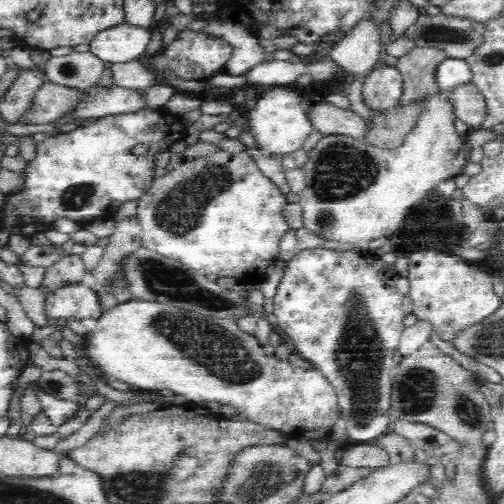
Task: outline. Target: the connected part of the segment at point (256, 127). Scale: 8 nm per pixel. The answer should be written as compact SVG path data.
M272 86L262 89L257 104L247 112L246 120L250 126L248 132L252 134L252 140L262 154L277 159L281 159L286 154L294 154L296 150L303 148L307 136L312 132L313 129L308 122L304 104L296 93L286 87Z

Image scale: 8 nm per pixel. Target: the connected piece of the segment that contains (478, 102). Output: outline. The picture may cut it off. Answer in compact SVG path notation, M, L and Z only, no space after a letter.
M471 80L452 88L448 100L452 105L455 118L460 118L465 122L470 130L481 128L486 112L485 99Z

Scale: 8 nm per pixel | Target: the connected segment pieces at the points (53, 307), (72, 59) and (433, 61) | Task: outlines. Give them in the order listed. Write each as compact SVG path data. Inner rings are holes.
M86 282L48 294L46 309L48 309L48 318L56 320L98 318L102 314L96 295Z
M90 51L50 57L43 66L46 82L68 89L90 91L102 78L105 63Z
M442 47L412 48L398 58L397 69L405 81L401 104L408 104L420 96L438 97L440 91L434 83L434 71L440 62L448 58Z

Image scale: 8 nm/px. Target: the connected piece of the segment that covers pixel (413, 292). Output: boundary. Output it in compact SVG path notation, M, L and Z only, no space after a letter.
M416 250L409 254L404 282L409 284L407 295L412 299L412 313L418 319L432 321L433 332L441 339L450 339L465 326L480 322L492 314L503 301L493 291L492 274L473 267L456 254L436 250Z

